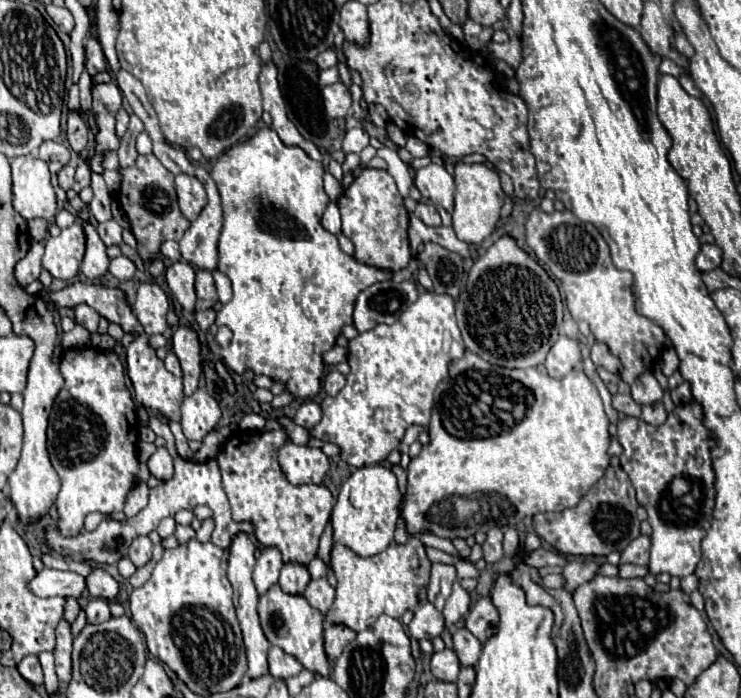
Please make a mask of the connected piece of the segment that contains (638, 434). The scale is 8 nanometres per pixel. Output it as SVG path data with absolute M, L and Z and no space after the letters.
M696 402L676 406L664 426L648 426L642 418L628 416L616 426L622 446L620 466L628 474L636 490L636 500L646 508L648 522L654 530L648 564L650 574L668 572L678 578L694 574L700 562L700 542L708 532L716 498L710 460L710 448L716 442L702 424L700 406Z

